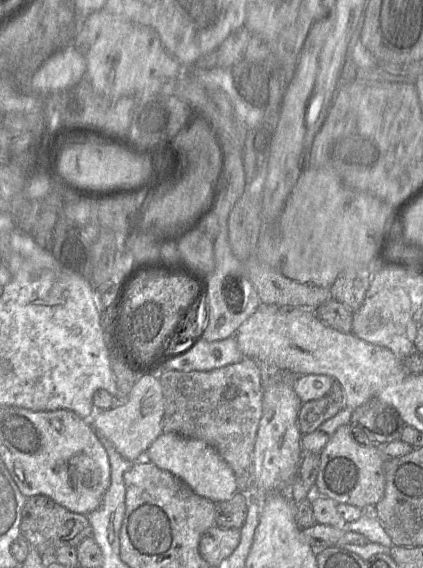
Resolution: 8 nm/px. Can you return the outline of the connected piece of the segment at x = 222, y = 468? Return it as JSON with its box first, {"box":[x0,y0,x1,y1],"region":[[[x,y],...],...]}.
{"box":[145,433,238,503],"region":[[[162,433],[148,448],[145,459],[175,475],[197,495],[214,503],[229,500],[238,492],[233,469],[216,449],[203,440],[185,438],[173,433]]]}

